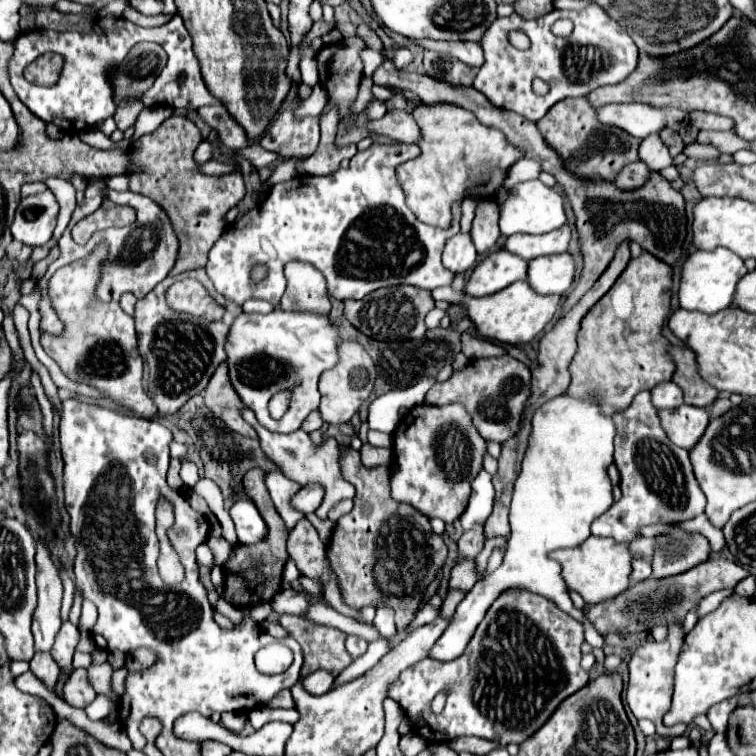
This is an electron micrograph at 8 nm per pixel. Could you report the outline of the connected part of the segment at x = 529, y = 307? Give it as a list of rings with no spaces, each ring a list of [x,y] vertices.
[[[520,280],[520,282],[514,282],[512,286],[506,286],[504,290],[496,292],[496,294],[490,294],[490,296],[470,297],[466,296],[464,292],[458,292],[454,289],[437,288],[432,292],[432,297],[435,301],[446,300],[450,304],[460,304],[466,308],[468,312],[468,318],[472,320],[478,336],[484,336],[488,340],[498,340],[498,342],[504,342],[504,344],[526,344],[530,342],[534,336],[538,336],[544,326],[552,320],[552,316],[556,314],[562,298],[556,296],[556,294],[550,294],[550,296],[540,296],[536,294],[528,282]]]

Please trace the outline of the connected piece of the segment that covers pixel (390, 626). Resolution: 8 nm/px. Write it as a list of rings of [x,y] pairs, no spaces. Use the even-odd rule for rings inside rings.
[[[378,606],[376,618],[374,618],[376,628],[382,632],[384,638],[390,638],[396,634],[396,624],[394,624],[394,612],[388,606]]]

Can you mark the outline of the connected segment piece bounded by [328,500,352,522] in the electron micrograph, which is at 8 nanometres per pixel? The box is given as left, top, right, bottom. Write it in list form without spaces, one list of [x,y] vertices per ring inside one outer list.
[[[344,500],[344,502],[338,502],[330,512],[328,512],[328,518],[332,520],[332,522],[336,522],[340,516],[344,516],[344,514],[348,514],[352,510],[352,500]]]

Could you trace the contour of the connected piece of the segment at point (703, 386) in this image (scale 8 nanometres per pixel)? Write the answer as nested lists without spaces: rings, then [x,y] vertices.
[[[670,346],[668,354],[672,356],[676,366],[672,380],[682,388],[684,402],[690,406],[702,406],[702,408],[712,404],[718,398],[718,390],[700,378],[696,370],[694,354],[682,346]]]

